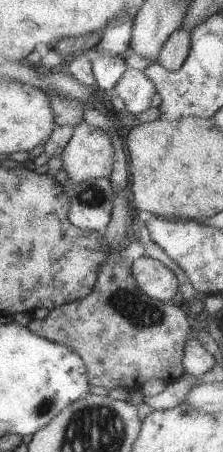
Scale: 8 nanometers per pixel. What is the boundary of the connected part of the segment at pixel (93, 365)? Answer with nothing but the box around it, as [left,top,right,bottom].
[27,248,190,392]

